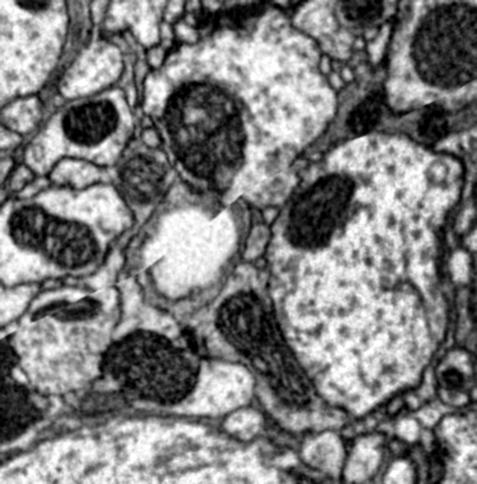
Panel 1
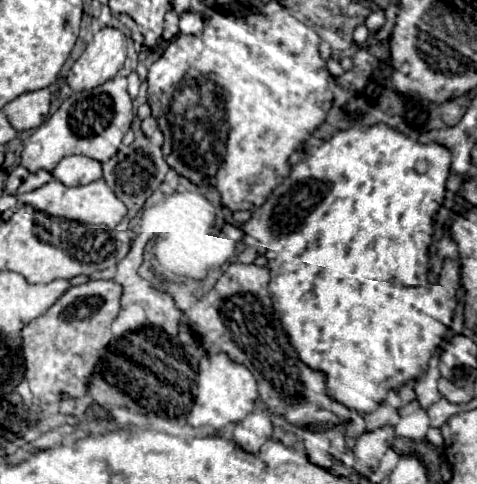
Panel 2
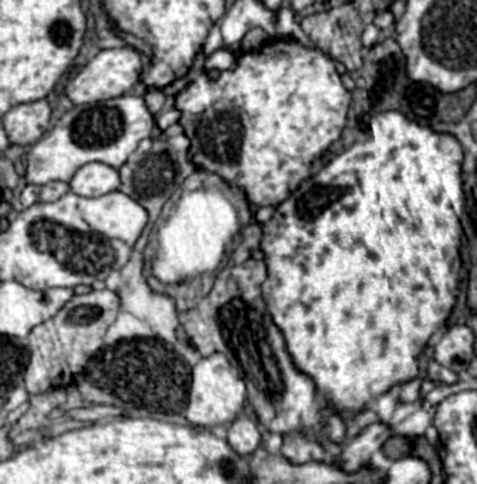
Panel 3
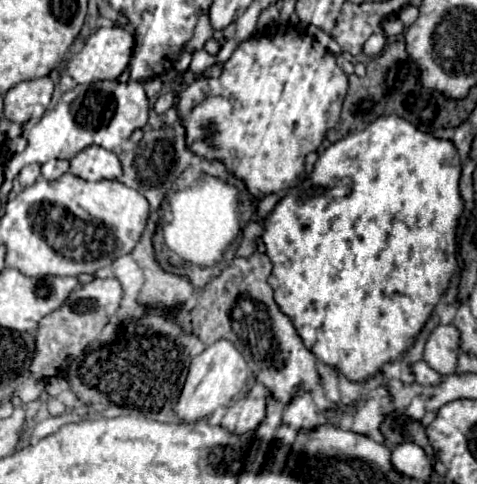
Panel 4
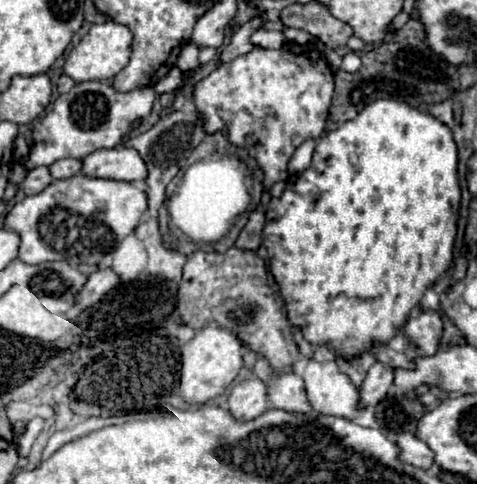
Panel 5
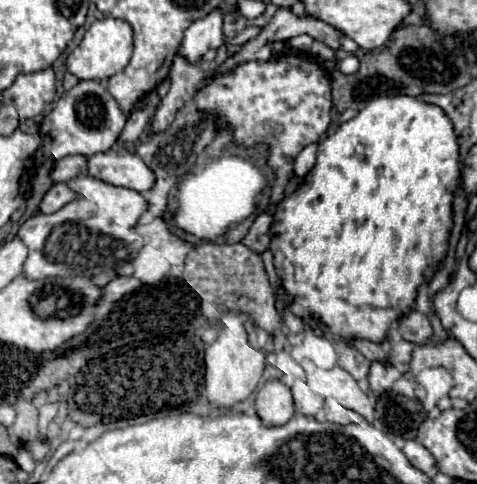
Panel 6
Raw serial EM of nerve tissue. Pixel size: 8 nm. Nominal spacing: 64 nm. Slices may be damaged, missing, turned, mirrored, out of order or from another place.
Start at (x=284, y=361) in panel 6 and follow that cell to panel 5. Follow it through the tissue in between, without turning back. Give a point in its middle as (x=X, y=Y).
(x=290, y=390)

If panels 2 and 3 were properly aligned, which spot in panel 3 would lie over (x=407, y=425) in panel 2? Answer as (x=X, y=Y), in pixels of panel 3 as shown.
(x=398, y=431)

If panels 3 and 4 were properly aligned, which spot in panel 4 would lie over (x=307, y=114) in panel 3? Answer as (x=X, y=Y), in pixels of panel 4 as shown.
(x=302, y=101)

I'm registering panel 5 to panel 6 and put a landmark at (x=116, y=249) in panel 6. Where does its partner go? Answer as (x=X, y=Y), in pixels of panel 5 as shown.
(x=105, y=235)

